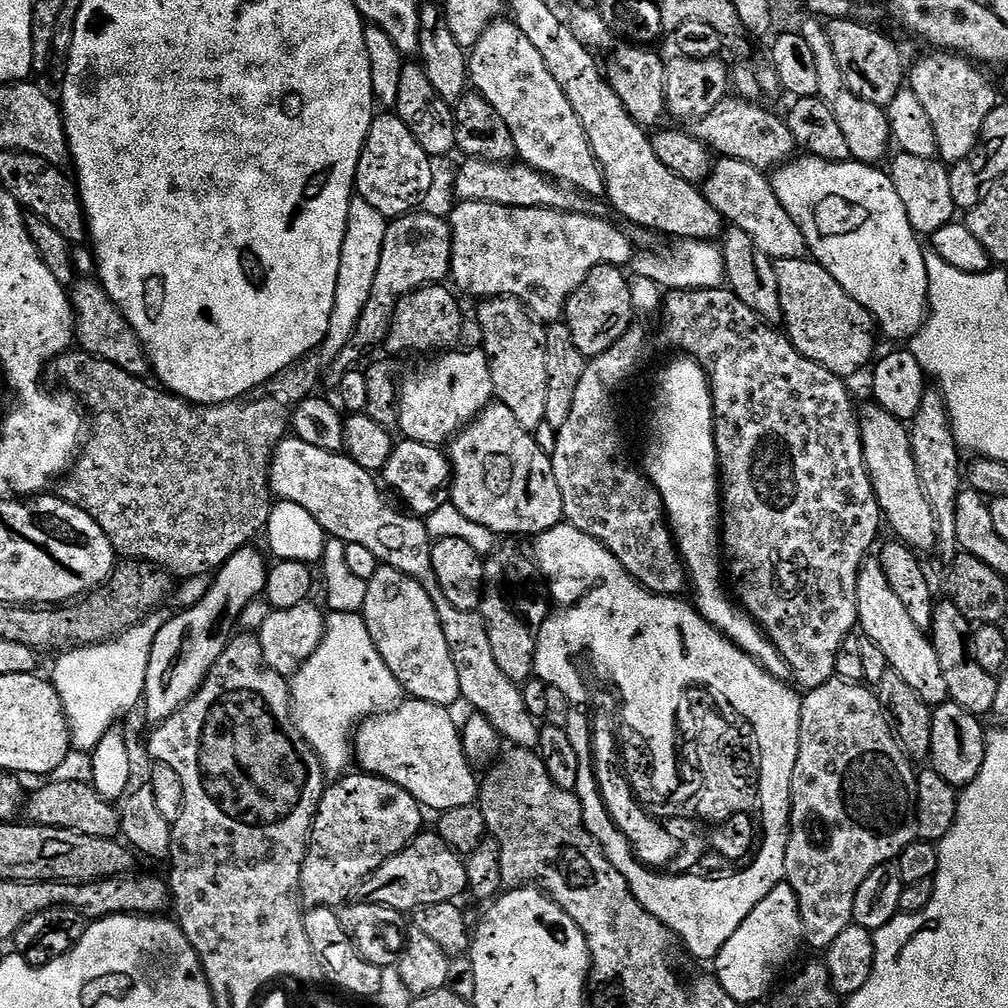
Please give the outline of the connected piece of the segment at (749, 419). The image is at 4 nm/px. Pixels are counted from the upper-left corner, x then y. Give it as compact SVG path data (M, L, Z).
M728 286L669 291L663 297L662 315L659 320L661 338L670 347L677 348L680 351L677 353L702 365L712 390L712 429L716 435L716 459L720 465L722 485L722 552L727 560L726 576L730 581L731 591L740 607L760 625L768 641L778 650L778 654L782 654L782 658L788 663L791 679L796 679L795 683L804 690L822 686L836 676L838 650L846 637L853 635L857 627L858 574L866 557L871 553L868 551L880 532L880 524L882 528L878 498L874 494L872 479L864 461L858 412L855 407L852 409L852 396L844 385L847 383L830 370L803 356L783 331L763 323Z

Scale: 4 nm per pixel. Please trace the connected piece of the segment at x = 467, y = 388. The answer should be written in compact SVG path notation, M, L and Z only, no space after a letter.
M476 346L469 352L448 350L437 355L433 364L412 372L398 388L398 429L400 436L406 440L423 444L443 445L451 441L465 426L472 423L494 400L494 382L490 378L490 366L483 347Z

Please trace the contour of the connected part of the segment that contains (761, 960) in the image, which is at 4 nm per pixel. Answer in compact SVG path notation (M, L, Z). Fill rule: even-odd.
M787 882L778 883L762 902L758 902L758 906L754 906L754 910L750 910L746 922L734 930L730 942L722 946L714 961L716 981L742 1006L748 1006L764 995L767 997L773 991L776 975L795 958L804 939L798 898Z

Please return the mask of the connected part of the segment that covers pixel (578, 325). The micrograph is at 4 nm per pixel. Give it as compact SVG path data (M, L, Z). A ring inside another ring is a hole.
M612 264L590 270L586 282L582 282L566 306L563 319L574 338L574 346L578 346L586 358L606 354L606 350L610 350L610 346L614 346L614 342L618 342L618 338L622 338L633 327L630 280L624 274L624 268L615 268Z

